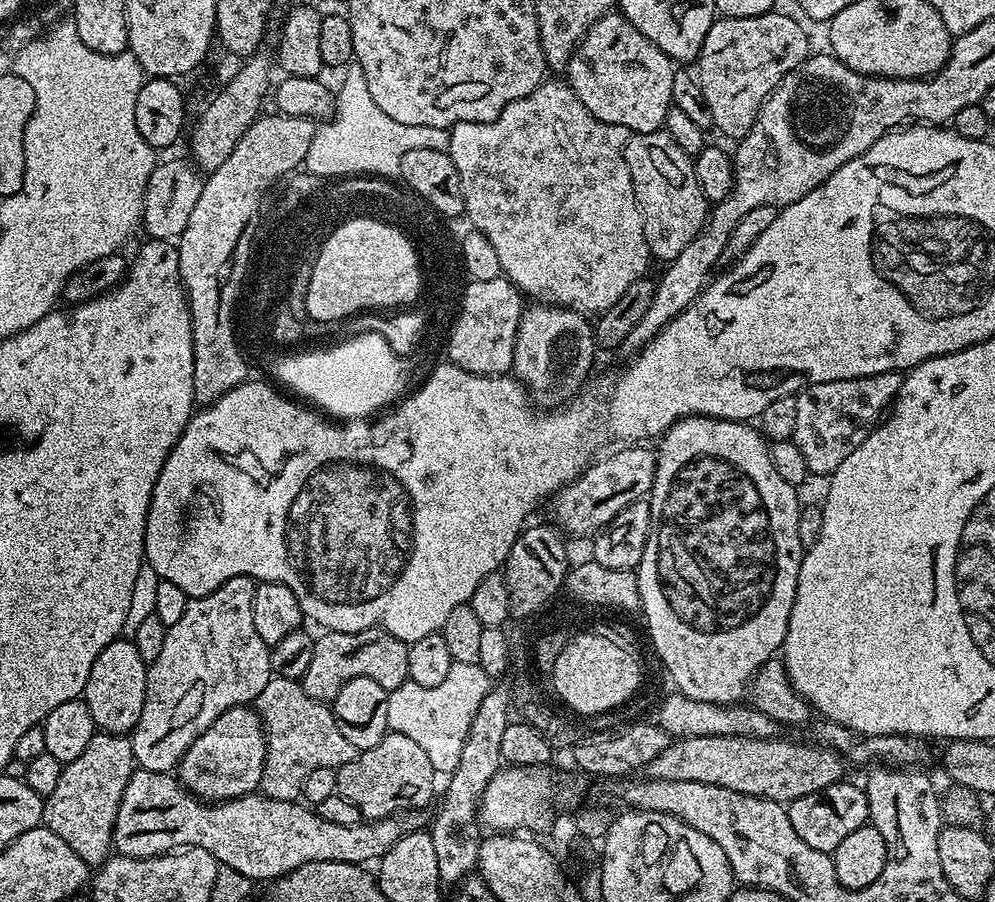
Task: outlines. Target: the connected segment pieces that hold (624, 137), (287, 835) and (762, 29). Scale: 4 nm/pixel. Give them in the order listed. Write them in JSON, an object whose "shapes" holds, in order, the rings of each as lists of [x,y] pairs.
{"shapes":[[[[556,78],[545,79],[526,98],[518,98],[518,102],[510,102],[490,122],[462,122],[453,124],[448,133],[448,147],[446,149],[449,158],[454,162],[458,170],[458,178],[462,182],[462,198],[464,199],[464,215],[469,216],[475,231],[481,232],[490,240],[490,246],[494,246],[498,254],[501,273],[520,289],[521,293],[532,295],[532,298],[543,298],[549,304],[555,304],[562,308],[572,308],[576,312],[585,314],[599,314],[605,312],[622,294],[626,294],[626,286],[641,279],[648,268],[650,253],[648,243],[644,237],[644,219],[640,213],[640,207],[634,194],[634,186],[630,182],[630,170],[626,166],[624,151],[629,138],[626,126],[614,126],[594,118],[586,106],[582,106],[580,99],[574,95],[567,83],[560,84]]],[[[137,767],[130,782],[126,782],[126,794],[122,794],[118,818],[114,818],[112,846],[115,855],[126,858],[150,858],[181,848],[201,848],[216,859],[217,865],[238,870],[238,874],[250,881],[275,882],[310,862],[346,862],[368,866],[371,860],[372,863],[379,861],[381,856],[388,853],[390,846],[394,846],[394,842],[406,834],[421,831],[426,824],[424,815],[423,811],[413,810],[354,826],[337,826],[334,822],[326,822],[326,818],[296,800],[275,800],[263,794],[239,796],[223,802],[201,800],[199,796],[193,796],[175,775]]],[[[780,11],[763,12],[750,18],[717,18],[702,42],[698,57],[702,95],[710,106],[712,128],[729,136],[732,142],[750,134],[750,126],[754,126],[766,98],[780,85],[785,74],[810,55],[803,26]]]]}

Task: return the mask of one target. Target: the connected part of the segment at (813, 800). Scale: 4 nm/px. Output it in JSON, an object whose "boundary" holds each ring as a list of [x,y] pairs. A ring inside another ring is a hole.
{"boundary":[[[841,782],[831,784],[814,794],[806,794],[802,798],[787,805],[790,826],[794,826],[794,834],[819,852],[829,854],[836,851],[838,842],[843,842],[854,830],[865,827],[870,820],[870,805],[868,793],[863,787],[856,784]]]}

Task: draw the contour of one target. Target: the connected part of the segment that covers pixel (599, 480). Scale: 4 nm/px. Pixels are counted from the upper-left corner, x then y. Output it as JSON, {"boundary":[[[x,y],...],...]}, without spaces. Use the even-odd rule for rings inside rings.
{"boundary":[[[648,446],[617,448],[620,449],[609,456],[601,455],[589,464],[583,476],[556,493],[556,520],[570,535],[595,537],[619,512],[626,510],[630,502],[645,499],[651,493],[656,477],[656,452]]]}

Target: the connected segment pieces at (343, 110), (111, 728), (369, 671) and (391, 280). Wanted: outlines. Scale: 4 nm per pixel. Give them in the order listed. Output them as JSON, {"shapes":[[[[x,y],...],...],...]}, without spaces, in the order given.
{"shapes":[[[[349,64],[346,75],[348,77],[340,84],[340,92],[338,88],[334,96],[334,117],[317,127],[307,158],[312,161],[316,172],[350,172],[353,169],[396,172],[401,152],[408,151],[408,148],[425,147],[424,136],[428,130],[424,126],[406,126],[402,122],[394,122],[390,114],[382,114],[374,98],[370,98],[366,74],[362,74],[360,64]]],[[[117,638],[110,642],[102,654],[94,658],[94,666],[90,666],[90,678],[86,678],[82,699],[99,731],[113,732],[119,736],[131,733],[138,718],[142,718],[147,673],[144,659],[128,638]]],[[[379,626],[358,630],[357,632],[321,631],[314,639],[314,655],[310,658],[310,666],[306,666],[306,674],[300,685],[310,694],[310,698],[330,702],[338,694],[338,690],[350,678],[374,678],[378,686],[388,693],[398,686],[409,683],[408,679],[408,645],[403,640],[394,638]]],[[[379,225],[341,226],[340,232],[335,232],[332,240],[326,242],[324,252],[319,255],[318,262],[313,264],[312,270],[307,275],[309,289],[302,308],[303,311],[308,311],[310,319],[317,320],[320,324],[332,324],[336,316],[345,321],[360,314],[363,307],[370,304],[397,304],[403,302],[405,298],[417,295],[412,251],[404,245],[404,240],[397,238],[396,232],[382,230]]]]}

